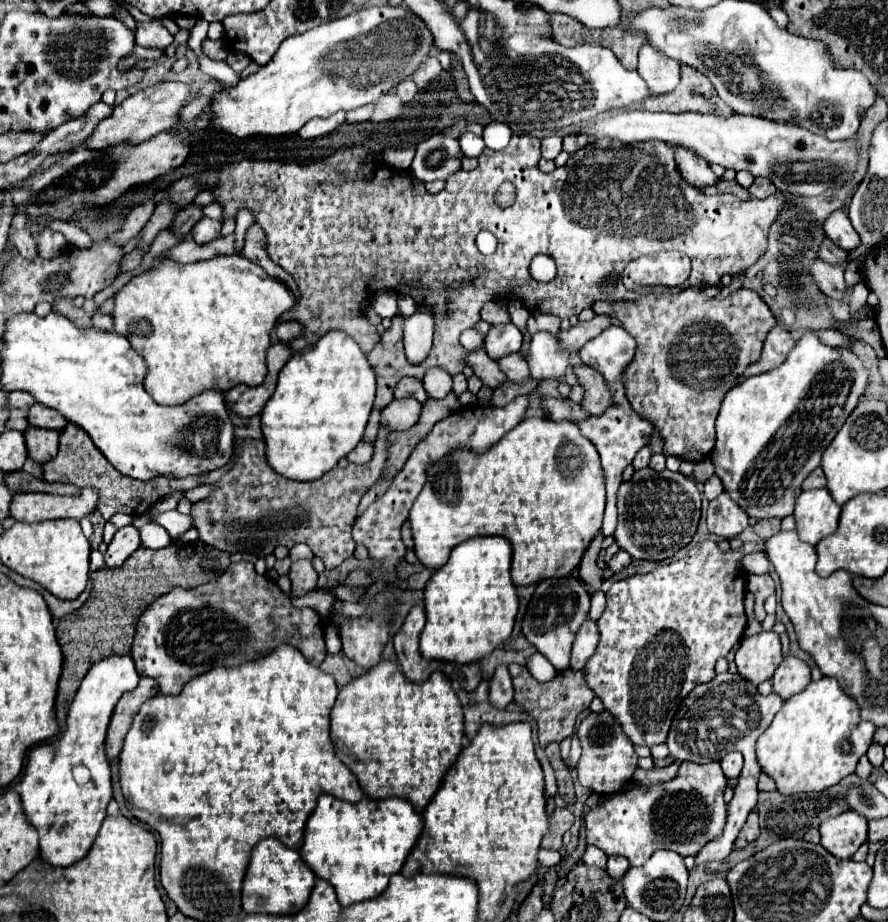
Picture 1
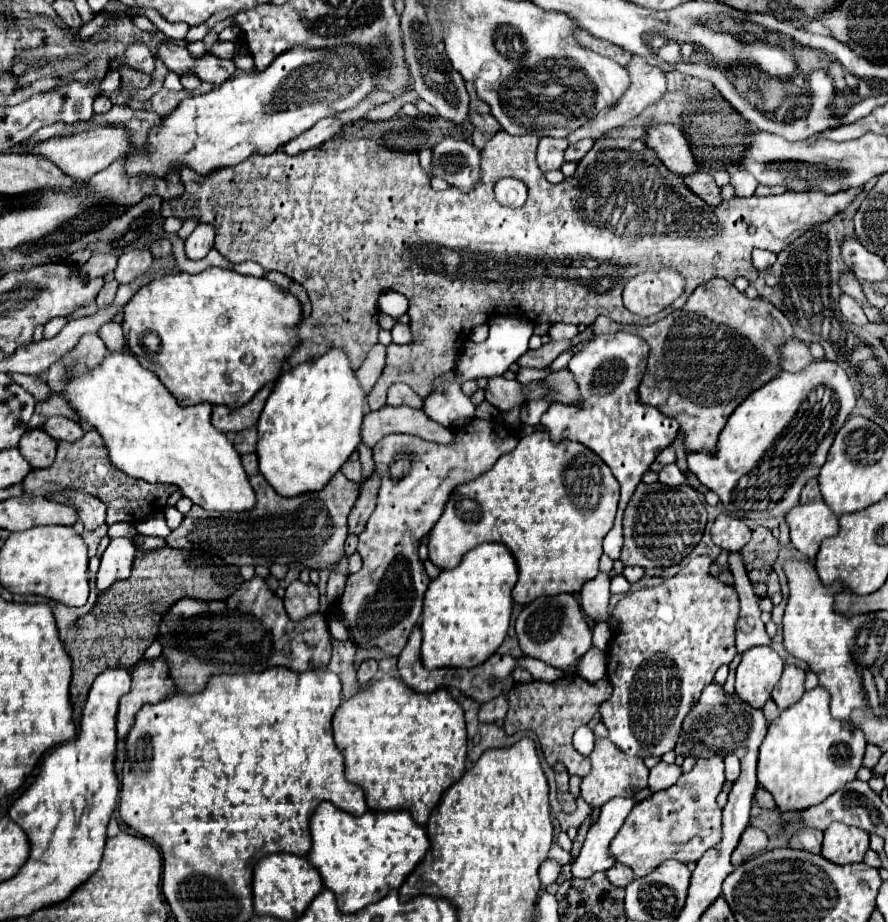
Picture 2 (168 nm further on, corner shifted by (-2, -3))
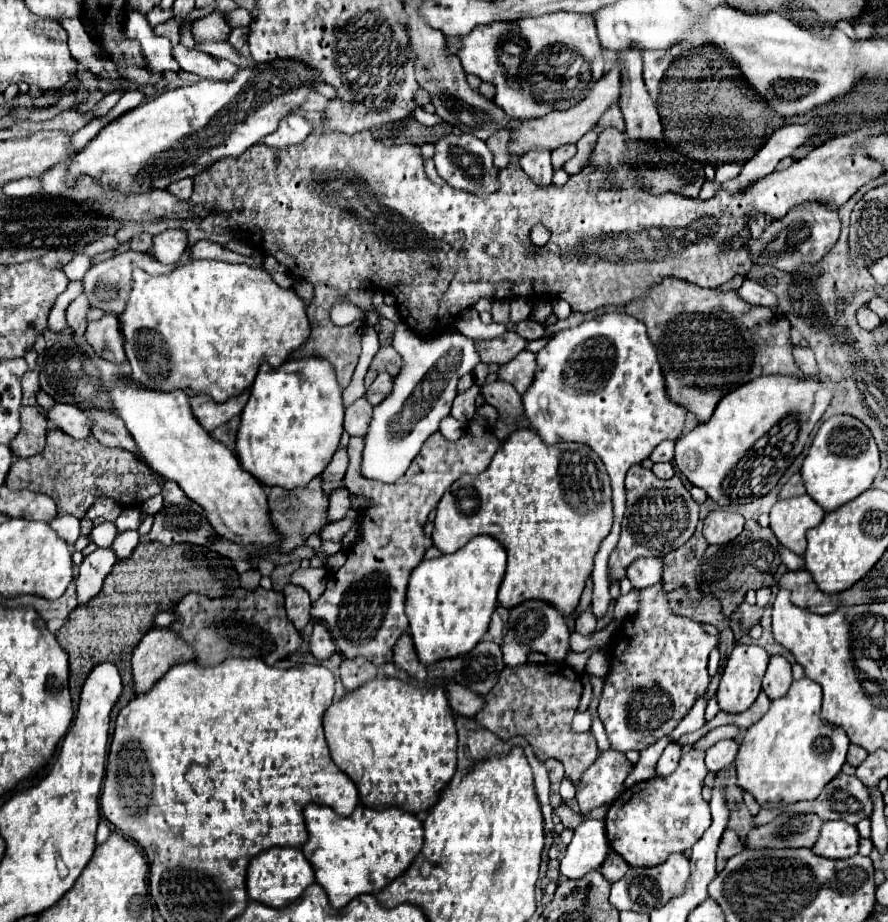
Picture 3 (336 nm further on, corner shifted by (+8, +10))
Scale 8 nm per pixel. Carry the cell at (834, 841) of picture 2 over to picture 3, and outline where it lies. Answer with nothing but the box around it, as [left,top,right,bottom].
[812,820,860,860]

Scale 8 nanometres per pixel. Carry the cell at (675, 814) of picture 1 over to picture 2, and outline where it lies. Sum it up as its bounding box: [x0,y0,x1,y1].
[610,757,724,877]

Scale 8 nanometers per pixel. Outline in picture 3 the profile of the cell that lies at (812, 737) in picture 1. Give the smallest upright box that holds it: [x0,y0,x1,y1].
[736,678,848,810]

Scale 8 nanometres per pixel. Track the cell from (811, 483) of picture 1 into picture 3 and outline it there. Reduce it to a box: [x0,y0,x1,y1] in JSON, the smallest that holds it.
[778,474,806,500]

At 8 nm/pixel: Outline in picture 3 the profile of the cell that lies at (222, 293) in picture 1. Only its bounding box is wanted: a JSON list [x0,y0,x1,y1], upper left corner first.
[118,260,310,404]

